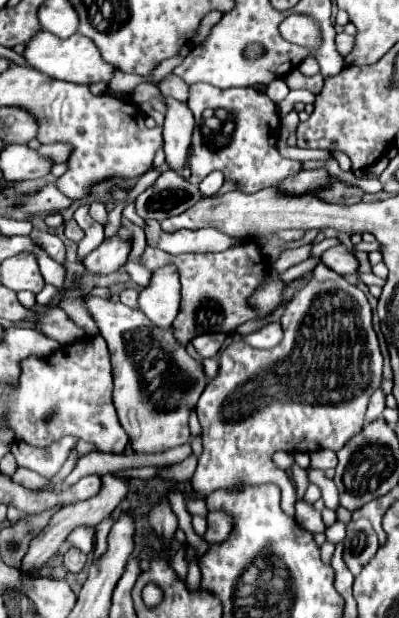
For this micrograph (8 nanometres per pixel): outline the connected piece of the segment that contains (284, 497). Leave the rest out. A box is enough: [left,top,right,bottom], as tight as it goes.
[191,263,383,519]

